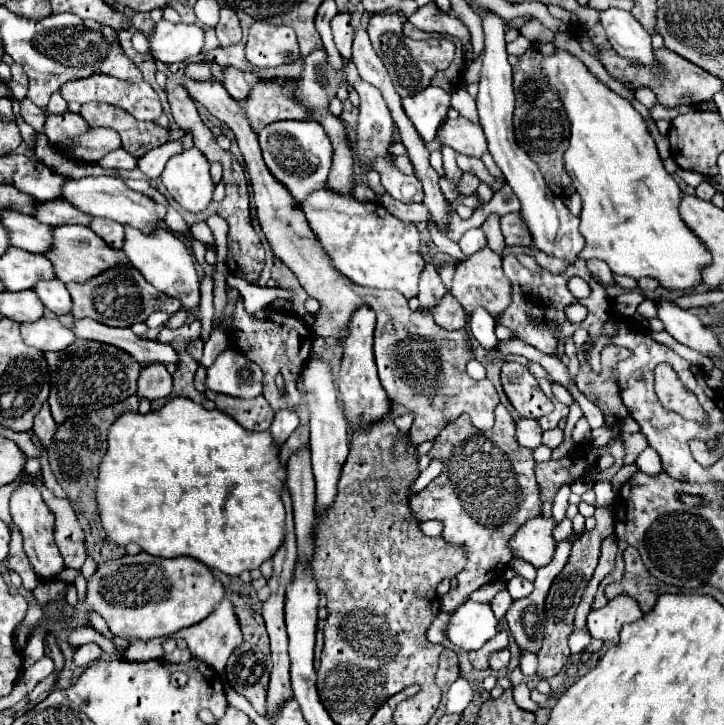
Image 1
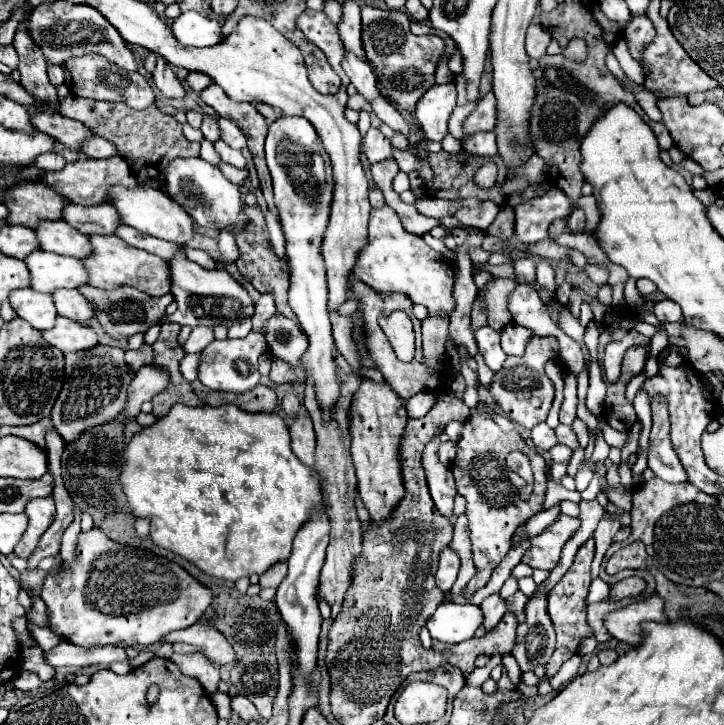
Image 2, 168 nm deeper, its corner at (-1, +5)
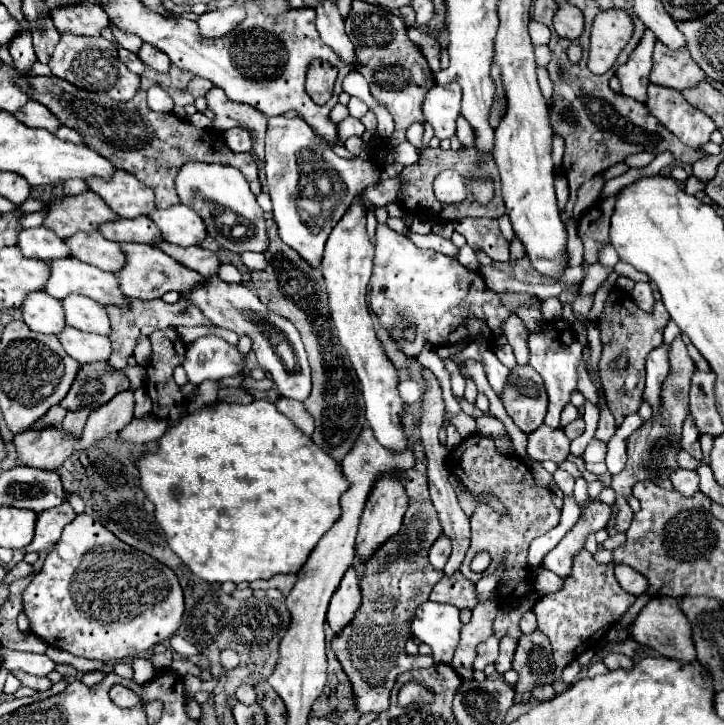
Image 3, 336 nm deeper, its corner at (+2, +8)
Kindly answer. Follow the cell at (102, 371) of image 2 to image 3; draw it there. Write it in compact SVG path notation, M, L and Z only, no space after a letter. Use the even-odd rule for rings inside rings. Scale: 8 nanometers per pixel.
M97 361L93 365L81 365L77 377L61 401L61 407L67 411L89 409L95 411L97 407L111 401L117 393L129 389L129 379L121 369L109 371L109 361Z

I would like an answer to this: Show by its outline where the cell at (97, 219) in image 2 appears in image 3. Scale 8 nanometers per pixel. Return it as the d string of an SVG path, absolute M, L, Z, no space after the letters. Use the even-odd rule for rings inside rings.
M135 217L135 219L121 219L109 221L109 225L101 225L101 235L109 241L133 241L133 243L147 243L161 239L159 229L153 225L149 217Z

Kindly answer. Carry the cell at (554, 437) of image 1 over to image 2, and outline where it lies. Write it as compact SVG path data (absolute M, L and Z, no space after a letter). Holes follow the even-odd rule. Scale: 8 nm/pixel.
M560 424L560 426L556 428L556 436L558 436L560 444L570 446L572 450L576 450L576 448L578 448L578 438L576 438L576 434L574 434L572 426L564 426L564 424Z

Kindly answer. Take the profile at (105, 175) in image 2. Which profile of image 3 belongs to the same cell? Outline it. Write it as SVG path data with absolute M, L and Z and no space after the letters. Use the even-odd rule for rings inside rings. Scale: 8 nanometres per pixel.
M117 169L117 173L109 177L109 181L101 181L101 177L89 177L89 181L85 183L119 217L131 219L147 215L155 207L153 191L145 187L141 181L137 181L131 173L125 173L123 169Z

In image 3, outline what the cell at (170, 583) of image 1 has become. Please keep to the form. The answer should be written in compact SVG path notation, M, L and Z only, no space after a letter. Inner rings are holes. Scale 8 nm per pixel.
M87 513L65 525L61 539L49 551L43 569L23 591L23 611L31 621L31 631L47 645L95 661L115 661L137 657L149 647L167 641L183 623L185 597L177 575L161 561L119 541L109 529Z

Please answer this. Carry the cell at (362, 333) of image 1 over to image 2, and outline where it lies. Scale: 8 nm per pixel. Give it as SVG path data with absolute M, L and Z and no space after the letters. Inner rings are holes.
M362 380L360 388L356 392L356 400L352 400L352 460L354 460L354 468L356 468L356 476L358 476L358 494L366 506L370 518L376 522L388 520L392 516L394 508L406 496L404 482L402 482L402 470L400 470L400 440L404 436L406 420L408 420L408 414L406 414L402 400L398 398L396 392L392 392L392 388L388 384L380 386L372 380Z

